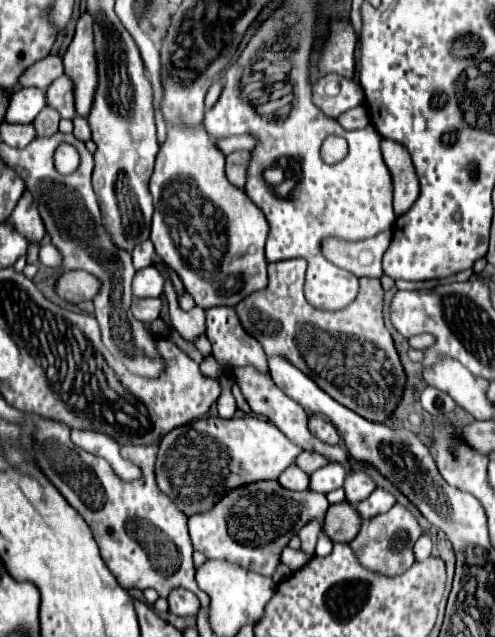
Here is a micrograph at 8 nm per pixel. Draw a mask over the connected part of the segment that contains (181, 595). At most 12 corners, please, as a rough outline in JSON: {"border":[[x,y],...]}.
{"border":[[185,588],[169,592],[169,610],[195,616],[199,600]]}

